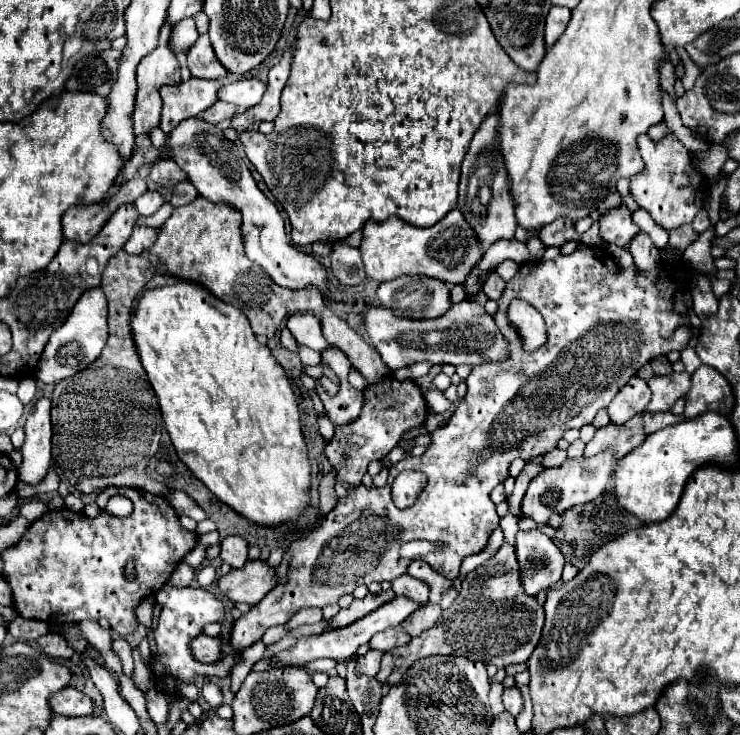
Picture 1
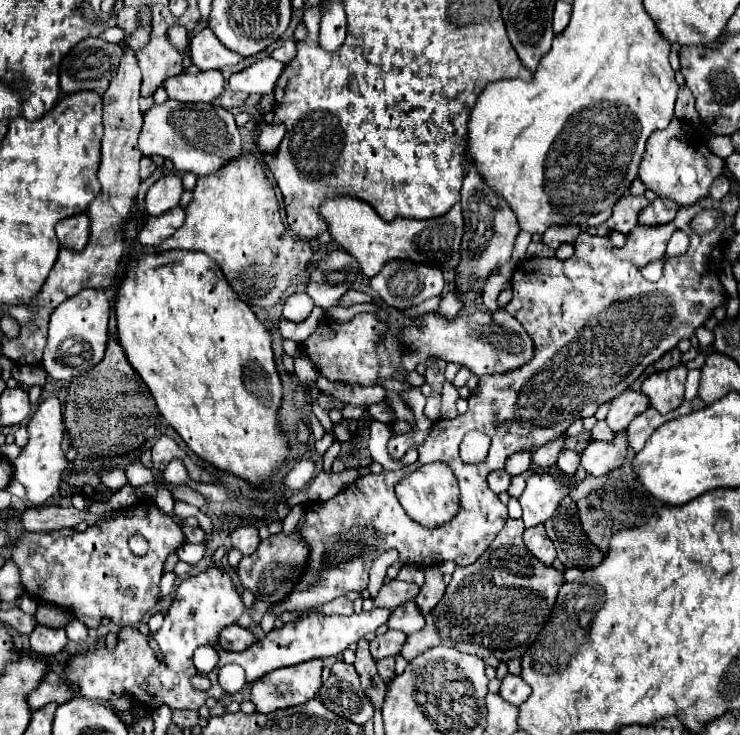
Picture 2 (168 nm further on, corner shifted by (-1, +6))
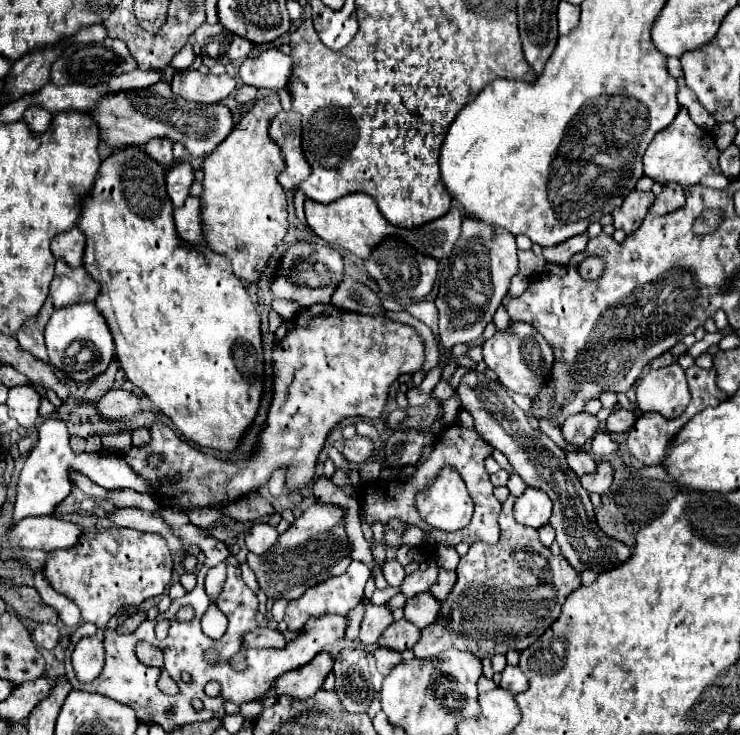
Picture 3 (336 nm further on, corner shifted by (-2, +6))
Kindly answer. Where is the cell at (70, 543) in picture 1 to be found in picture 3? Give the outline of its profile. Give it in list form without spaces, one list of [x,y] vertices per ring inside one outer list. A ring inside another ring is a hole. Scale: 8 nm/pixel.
[[[86,529],[74,549],[50,553],[44,565],[44,575],[60,595],[78,605],[82,621],[96,623],[98,635],[102,635],[110,617],[124,607],[138,607],[142,601],[166,591],[172,577],[172,555],[162,535],[140,533],[134,529]]]

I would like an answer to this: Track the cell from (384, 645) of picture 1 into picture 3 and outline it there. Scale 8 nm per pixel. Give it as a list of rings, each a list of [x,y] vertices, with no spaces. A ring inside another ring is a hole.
[[[428,591],[410,597],[404,607],[404,617],[412,621],[418,629],[424,629],[430,623],[434,623],[438,615],[440,615],[440,601],[434,599],[432,593]]]

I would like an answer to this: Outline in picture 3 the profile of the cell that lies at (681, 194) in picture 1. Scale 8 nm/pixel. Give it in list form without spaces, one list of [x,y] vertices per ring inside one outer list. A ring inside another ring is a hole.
[[[680,107],[676,121],[672,121],[672,125],[664,129],[664,133],[656,133],[656,137],[652,139],[652,143],[648,145],[642,157],[642,163],[644,163],[644,173],[650,179],[664,185],[674,181],[674,183],[680,183],[682,187],[690,187],[690,185],[696,185],[704,175],[720,173],[718,157],[720,157],[720,151],[712,135],[690,119],[686,107]]]

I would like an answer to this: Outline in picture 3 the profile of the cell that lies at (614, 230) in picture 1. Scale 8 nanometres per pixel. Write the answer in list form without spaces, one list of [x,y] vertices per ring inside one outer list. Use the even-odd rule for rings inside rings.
[[[634,189],[624,199],[622,207],[612,213],[614,227],[622,229],[624,233],[636,231],[642,225],[646,213],[648,213],[648,205],[652,205],[652,201],[654,201],[654,193],[644,193],[644,191]]]

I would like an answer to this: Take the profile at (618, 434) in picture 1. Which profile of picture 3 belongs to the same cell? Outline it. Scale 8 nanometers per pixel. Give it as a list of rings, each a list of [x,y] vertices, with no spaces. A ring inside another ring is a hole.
[[[606,461],[598,463],[598,471],[594,475],[580,477],[580,483],[588,493],[604,495],[612,485],[612,467],[610,467],[610,463],[606,463]]]

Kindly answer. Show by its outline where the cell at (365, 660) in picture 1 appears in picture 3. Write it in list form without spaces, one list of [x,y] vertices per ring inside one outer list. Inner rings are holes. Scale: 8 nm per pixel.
[[[394,621],[378,639],[378,643],[382,647],[390,647],[396,651],[404,651],[404,649],[412,649],[414,643],[420,639],[420,631],[410,623],[410,621]]]

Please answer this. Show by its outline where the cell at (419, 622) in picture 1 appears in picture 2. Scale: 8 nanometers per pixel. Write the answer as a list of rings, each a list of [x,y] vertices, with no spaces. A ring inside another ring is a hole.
[[[439,567],[425,569],[425,587],[415,597],[415,603],[419,603],[421,607],[421,613],[427,615],[439,603],[443,593],[445,593],[445,585],[443,585],[443,575]]]

